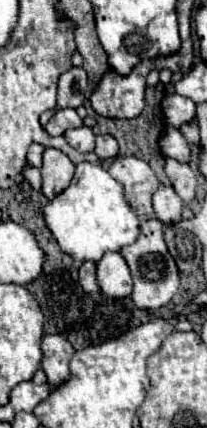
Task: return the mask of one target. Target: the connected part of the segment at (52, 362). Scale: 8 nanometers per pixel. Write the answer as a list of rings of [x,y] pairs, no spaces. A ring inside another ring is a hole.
[[[46,334],[42,340],[42,350],[44,350],[44,360],[42,360],[42,370],[48,376],[50,386],[60,386],[70,378],[70,358],[74,354],[72,344],[60,336],[60,334]]]

